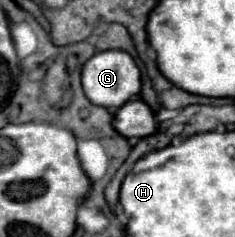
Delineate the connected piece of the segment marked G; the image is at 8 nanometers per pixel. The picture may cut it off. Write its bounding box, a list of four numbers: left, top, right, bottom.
[82,51,140,109]

